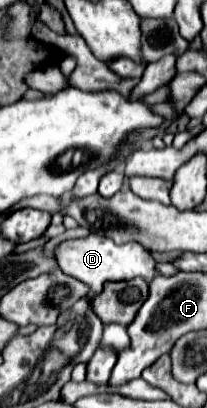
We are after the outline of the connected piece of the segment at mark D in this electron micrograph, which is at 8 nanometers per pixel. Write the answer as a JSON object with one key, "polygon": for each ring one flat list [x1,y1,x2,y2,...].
{"polygon":[[89,235,85,239,63,241,57,247,57,261,63,273,89,285,93,293,99,293,103,289,103,283,107,281,127,281,135,277,143,277,151,281,155,279,155,275,159,275,155,269,155,259,145,247,141,247,139,243,117,245,109,237,103,237,103,235]]}

